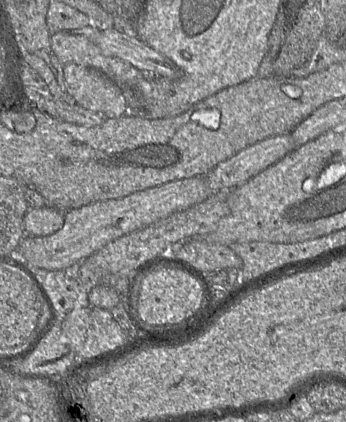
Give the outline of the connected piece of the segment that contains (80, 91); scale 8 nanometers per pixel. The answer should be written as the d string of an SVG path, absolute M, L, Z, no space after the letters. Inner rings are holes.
M68 63L63 66L63 76L68 93L79 106L109 119L127 114L121 88L96 69Z

